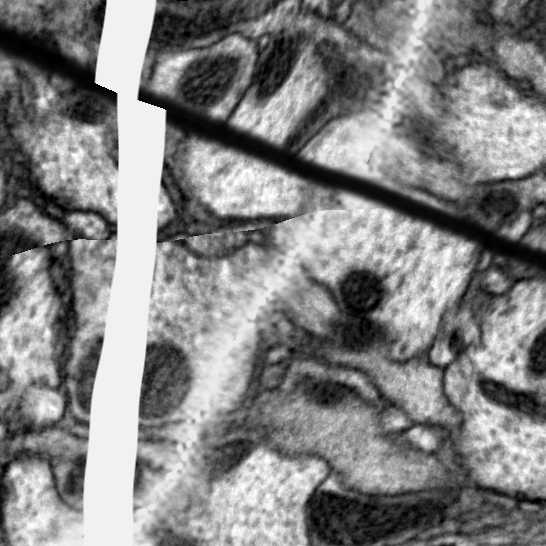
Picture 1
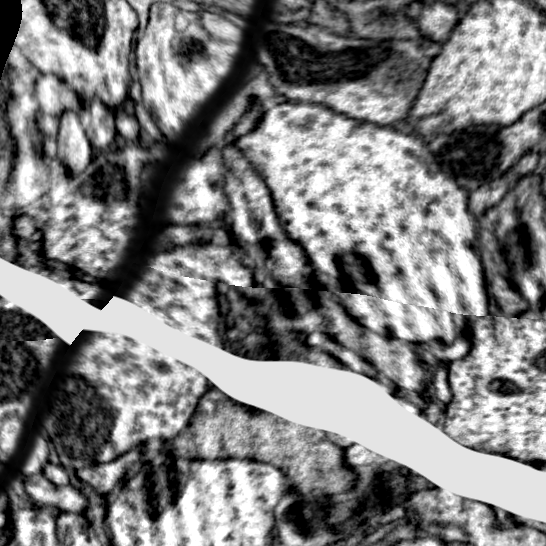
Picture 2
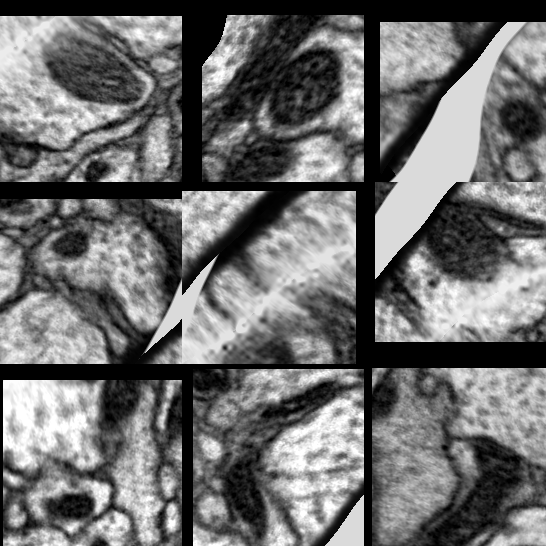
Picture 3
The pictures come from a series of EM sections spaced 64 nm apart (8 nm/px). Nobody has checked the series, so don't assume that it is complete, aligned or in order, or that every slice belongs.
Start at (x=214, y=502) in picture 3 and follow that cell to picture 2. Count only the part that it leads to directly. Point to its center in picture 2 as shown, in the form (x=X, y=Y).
(x=436, y=20)

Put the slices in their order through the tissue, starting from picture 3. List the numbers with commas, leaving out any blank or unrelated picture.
3, 1, 2

